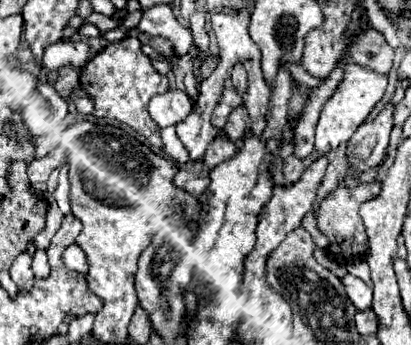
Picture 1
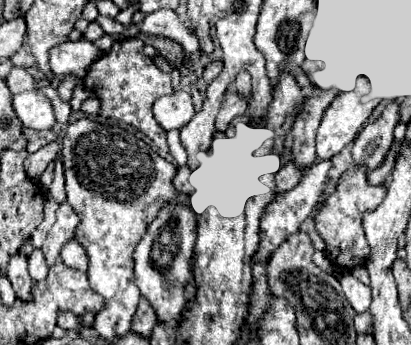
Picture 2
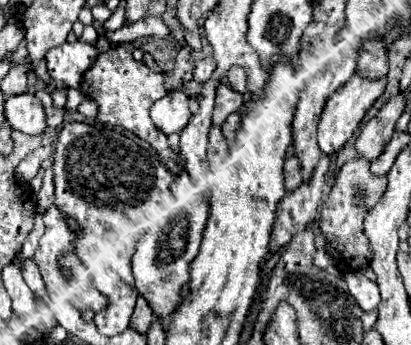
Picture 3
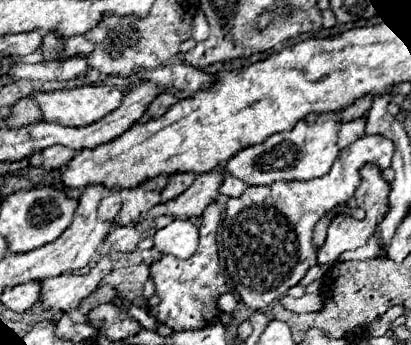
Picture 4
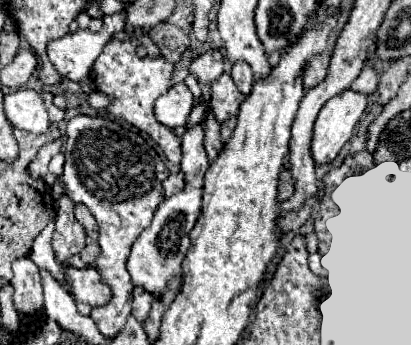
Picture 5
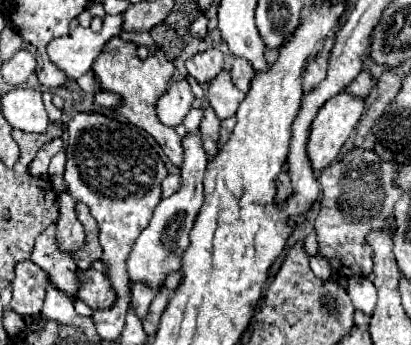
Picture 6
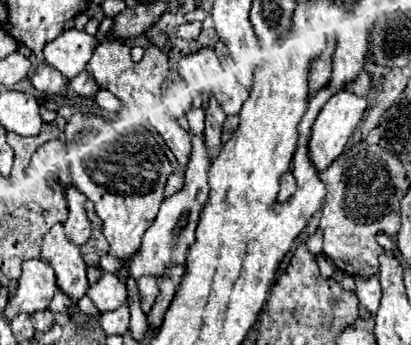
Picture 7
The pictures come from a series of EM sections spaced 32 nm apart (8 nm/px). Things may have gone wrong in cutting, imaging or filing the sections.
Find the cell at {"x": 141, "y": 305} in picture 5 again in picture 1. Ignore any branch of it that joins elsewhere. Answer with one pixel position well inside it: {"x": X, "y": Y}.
{"x": 140, "y": 326}

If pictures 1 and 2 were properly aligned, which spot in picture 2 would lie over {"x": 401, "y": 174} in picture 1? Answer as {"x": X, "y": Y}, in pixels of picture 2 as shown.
{"x": 404, "y": 179}

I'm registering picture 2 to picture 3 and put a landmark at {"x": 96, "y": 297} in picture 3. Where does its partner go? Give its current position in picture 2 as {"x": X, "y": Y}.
{"x": 96, "y": 297}

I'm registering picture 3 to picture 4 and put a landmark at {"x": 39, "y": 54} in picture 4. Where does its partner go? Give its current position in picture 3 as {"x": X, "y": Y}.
{"x": 405, "y": 121}

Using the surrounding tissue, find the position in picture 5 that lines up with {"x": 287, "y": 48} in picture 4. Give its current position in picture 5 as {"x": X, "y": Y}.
{"x": 246, "y": 315}

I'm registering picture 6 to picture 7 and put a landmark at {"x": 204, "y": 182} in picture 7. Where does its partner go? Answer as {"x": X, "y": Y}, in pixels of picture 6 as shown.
{"x": 199, "y": 185}

